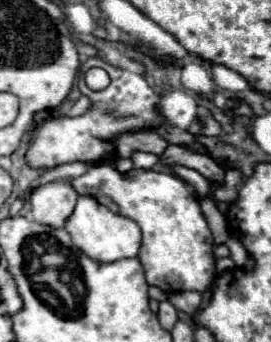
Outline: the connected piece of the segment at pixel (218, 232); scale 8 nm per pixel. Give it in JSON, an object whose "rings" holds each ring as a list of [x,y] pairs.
{"rings":[[[205,198],[201,200],[201,210],[207,218],[207,224],[211,228],[211,234],[213,234],[213,240],[215,240],[215,246],[219,246],[221,242],[227,240],[229,232],[227,232],[227,222],[223,218],[223,214],[217,210],[215,206],[215,198]]]}

